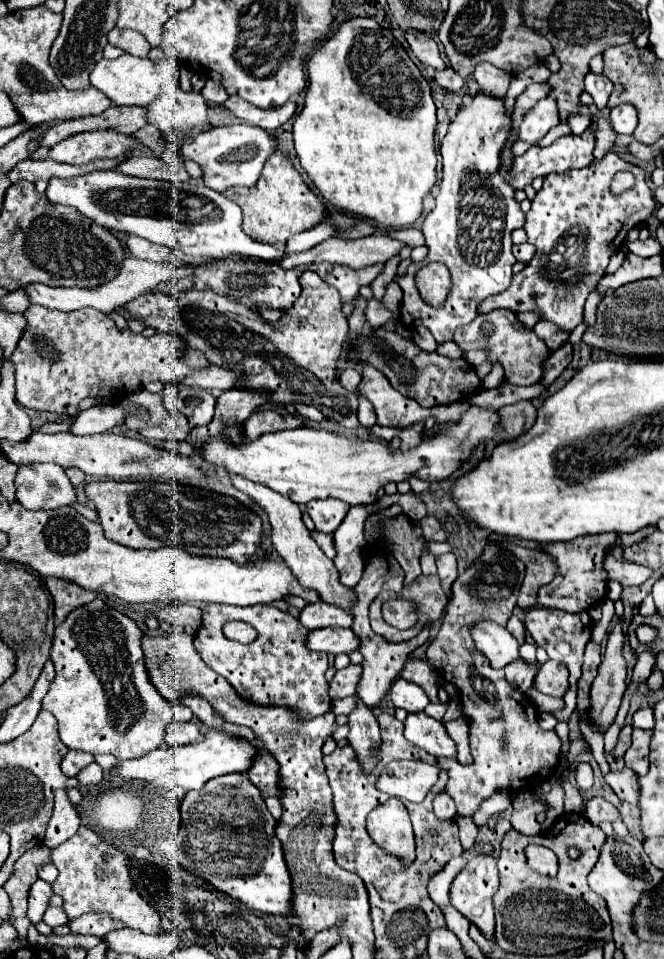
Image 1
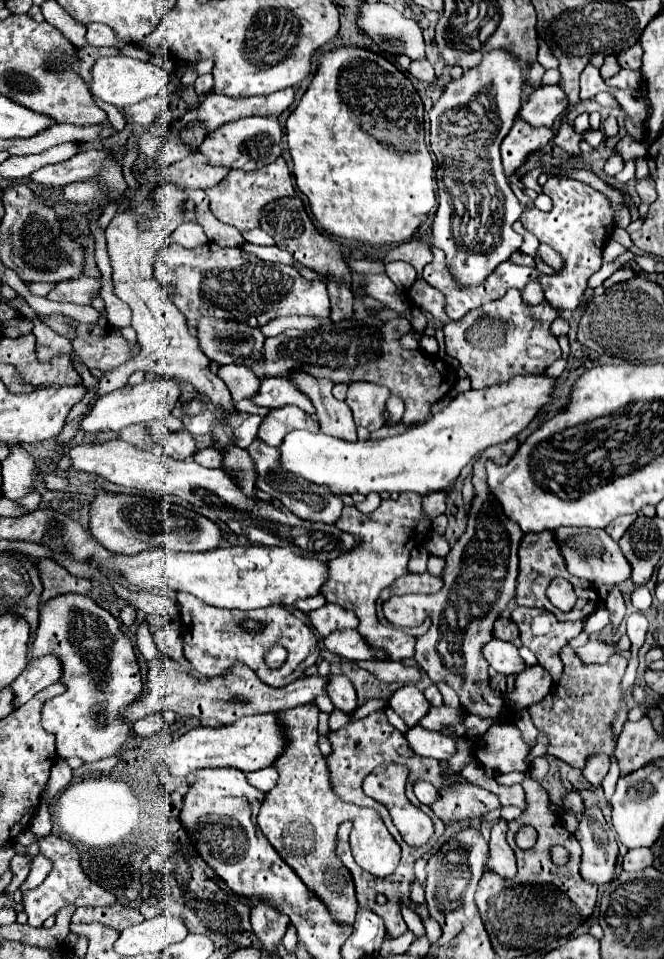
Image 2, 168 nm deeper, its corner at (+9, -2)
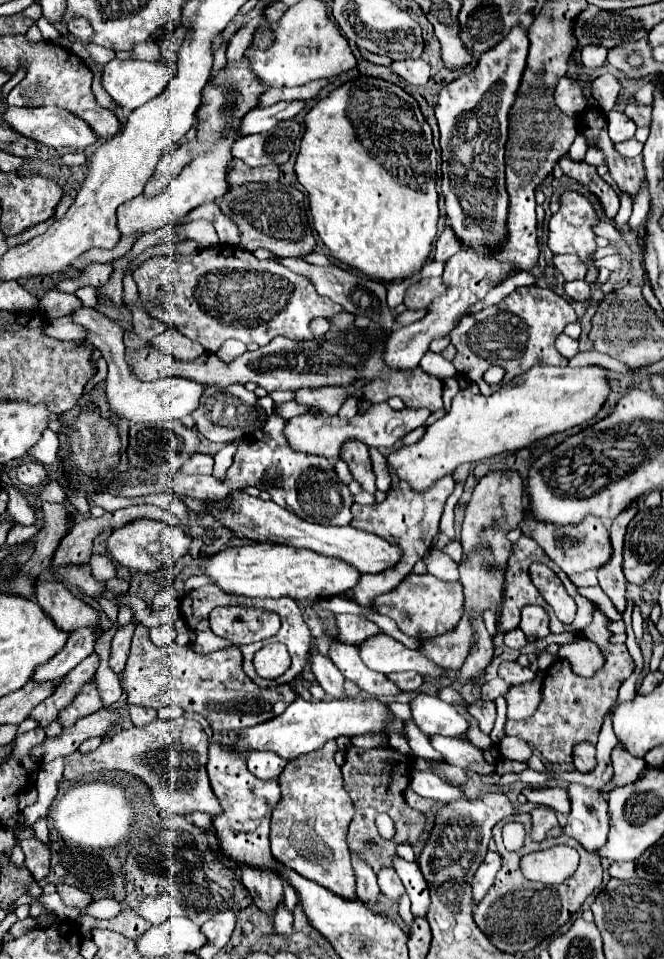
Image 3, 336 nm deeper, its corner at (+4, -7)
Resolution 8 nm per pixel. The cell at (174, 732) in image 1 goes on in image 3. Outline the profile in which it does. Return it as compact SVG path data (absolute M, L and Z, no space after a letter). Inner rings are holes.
M129 706L129 716L135 726L143 726L143 724L155 720L157 712L151 708L143 708L143 706Z

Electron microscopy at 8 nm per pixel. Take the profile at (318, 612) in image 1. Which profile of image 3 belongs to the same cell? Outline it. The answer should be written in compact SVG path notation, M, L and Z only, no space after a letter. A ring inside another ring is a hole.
M353 614L337 616L337 636L345 644L361 644L379 632L381 630L373 622L361 618L361 616L353 616Z

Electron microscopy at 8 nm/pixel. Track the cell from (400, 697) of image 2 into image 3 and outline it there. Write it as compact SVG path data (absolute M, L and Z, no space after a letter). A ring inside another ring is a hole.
M419 694L411 702L413 722L427 734L427 736L451 736L461 738L469 732L469 722L463 718L451 704L439 700L437 696Z

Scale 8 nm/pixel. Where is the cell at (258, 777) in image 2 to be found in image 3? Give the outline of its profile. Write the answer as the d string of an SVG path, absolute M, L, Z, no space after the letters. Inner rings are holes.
M249 750L247 764L257 778L271 780L283 772L283 766L287 762L283 762L283 758L279 758L277 754L271 754L271 750Z

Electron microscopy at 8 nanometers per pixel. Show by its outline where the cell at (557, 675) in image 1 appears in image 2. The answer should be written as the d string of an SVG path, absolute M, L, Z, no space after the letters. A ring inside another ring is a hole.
M542 665L526 667L518 677L516 677L516 689L514 693L508 695L508 705L514 711L520 711L524 707L530 707L538 701L542 701L546 695L552 691L552 677L542 669Z

